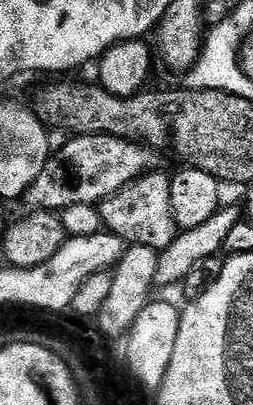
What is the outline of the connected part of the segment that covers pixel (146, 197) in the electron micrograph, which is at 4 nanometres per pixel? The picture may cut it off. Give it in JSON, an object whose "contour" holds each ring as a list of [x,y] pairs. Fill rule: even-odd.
{"contour":[[[155,169],[141,175],[112,197],[100,204],[101,226],[107,232],[118,235],[127,244],[135,247],[151,247],[159,253],[164,252],[179,235],[180,228],[174,220],[172,199],[170,197],[169,174]]]}

